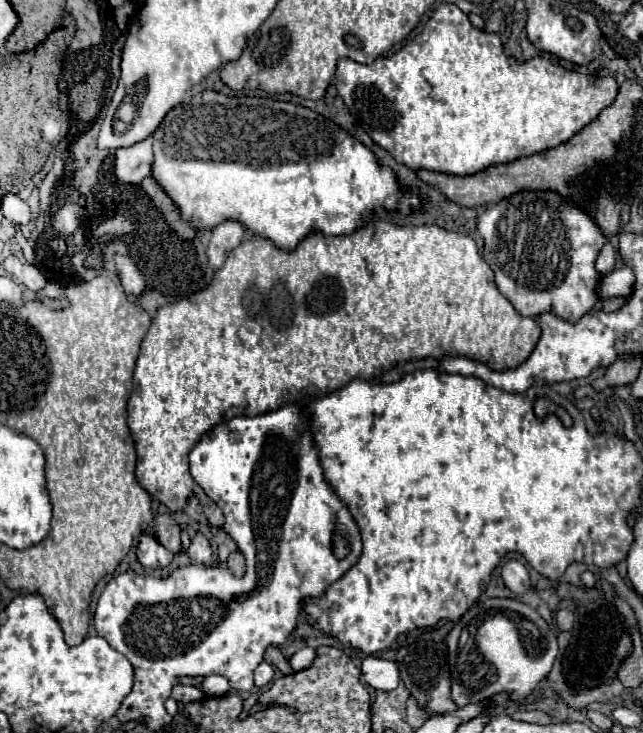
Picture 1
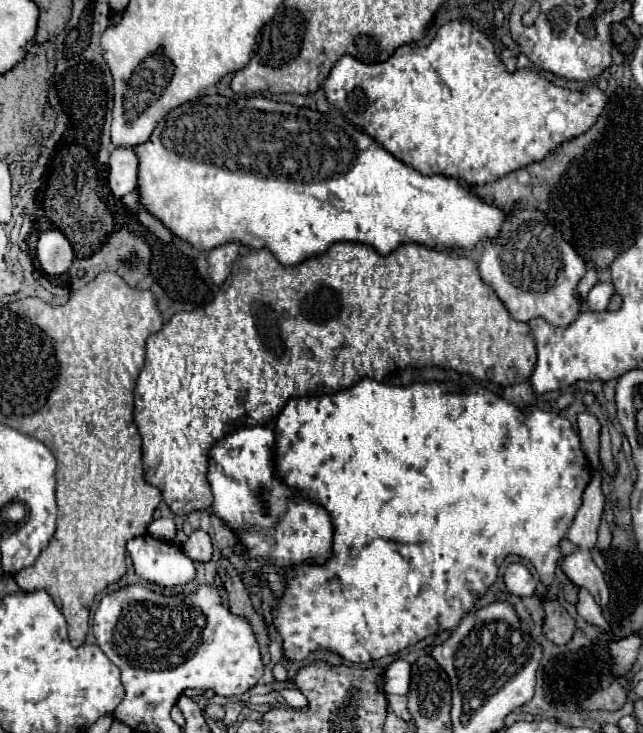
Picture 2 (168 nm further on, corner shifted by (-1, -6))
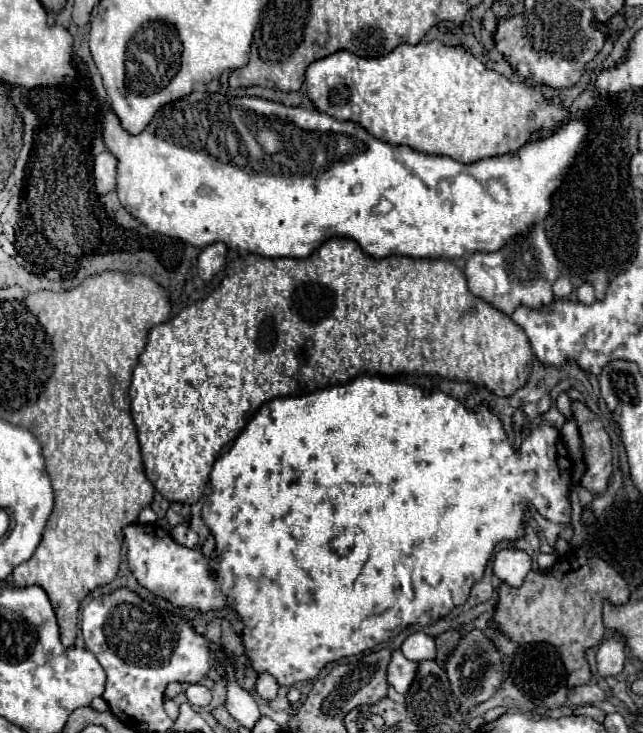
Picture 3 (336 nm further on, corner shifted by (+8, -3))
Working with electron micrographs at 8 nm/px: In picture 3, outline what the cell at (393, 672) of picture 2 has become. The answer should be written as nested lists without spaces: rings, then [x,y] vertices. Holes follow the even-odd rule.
[[[396,649],[392,653],[392,659],[390,659],[390,665],[388,665],[388,683],[398,691],[398,693],[406,693],[412,679],[414,679],[414,671],[416,671],[416,663],[406,659],[402,655],[400,649]]]

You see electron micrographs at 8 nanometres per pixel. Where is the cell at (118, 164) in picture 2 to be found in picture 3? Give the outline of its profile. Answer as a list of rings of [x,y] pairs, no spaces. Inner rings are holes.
[[[110,151],[96,155],[96,159],[94,159],[94,179],[96,179],[94,185],[100,195],[116,189],[116,167],[118,167],[118,159]]]

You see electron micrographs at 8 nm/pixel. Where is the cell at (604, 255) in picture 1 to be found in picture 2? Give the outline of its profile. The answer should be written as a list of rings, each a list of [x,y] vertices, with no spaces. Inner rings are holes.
[[[589,268],[589,270],[585,272],[585,276],[581,278],[579,286],[577,286],[577,298],[585,298],[587,292],[589,292],[595,284],[597,284],[597,272],[595,272],[593,268]]]

